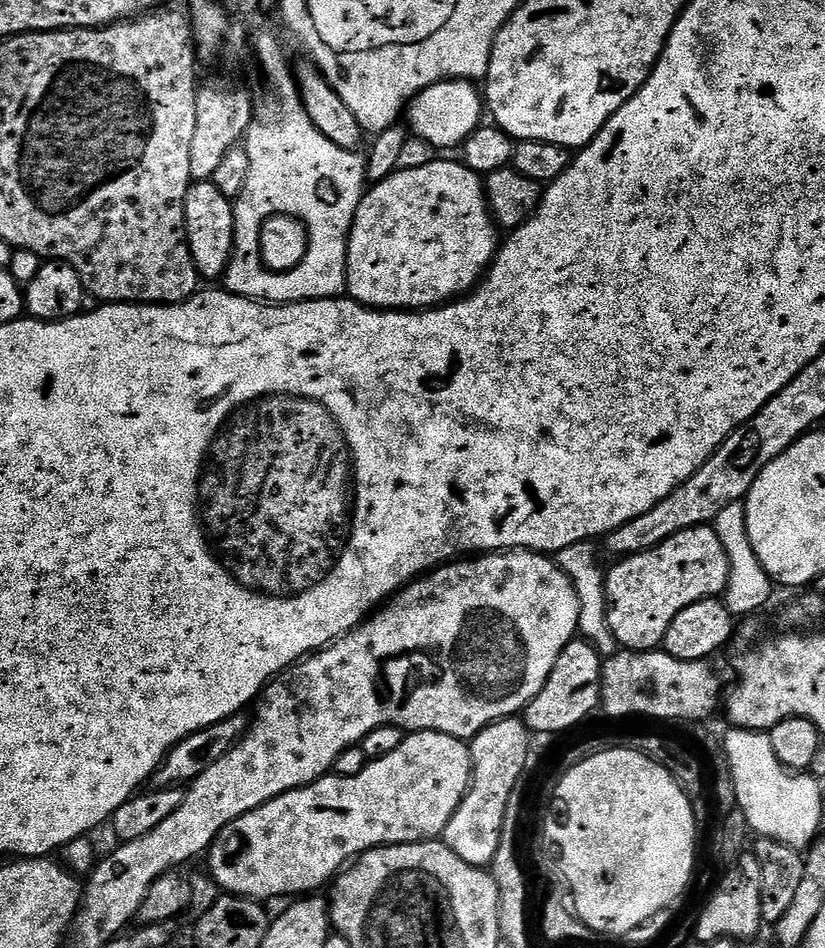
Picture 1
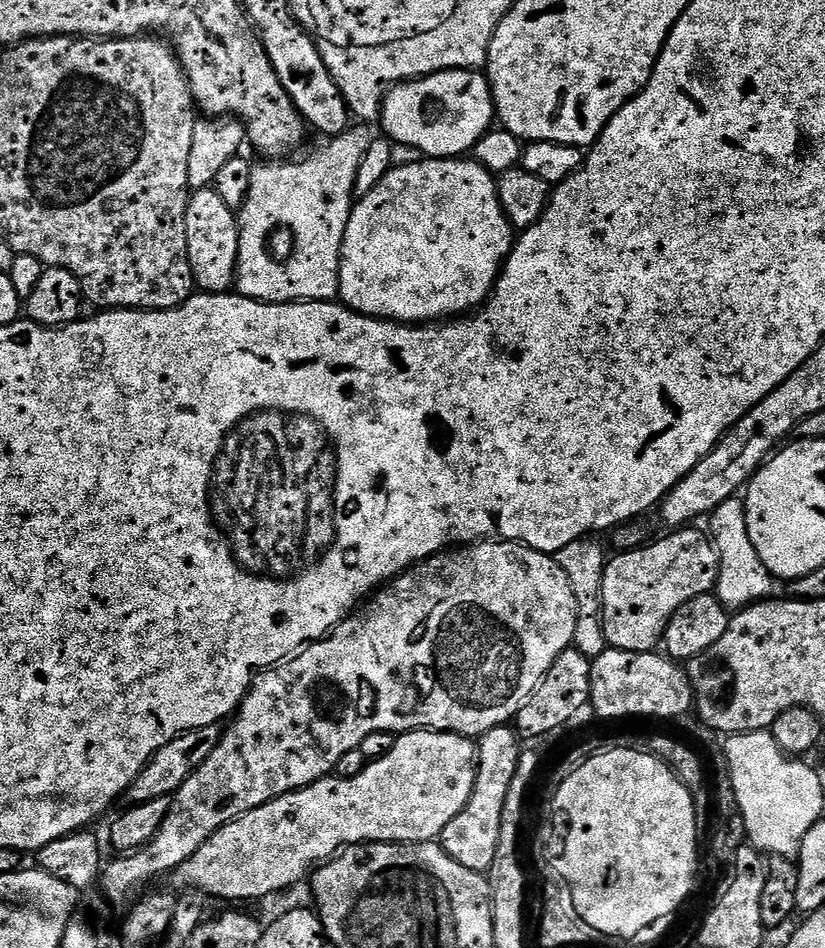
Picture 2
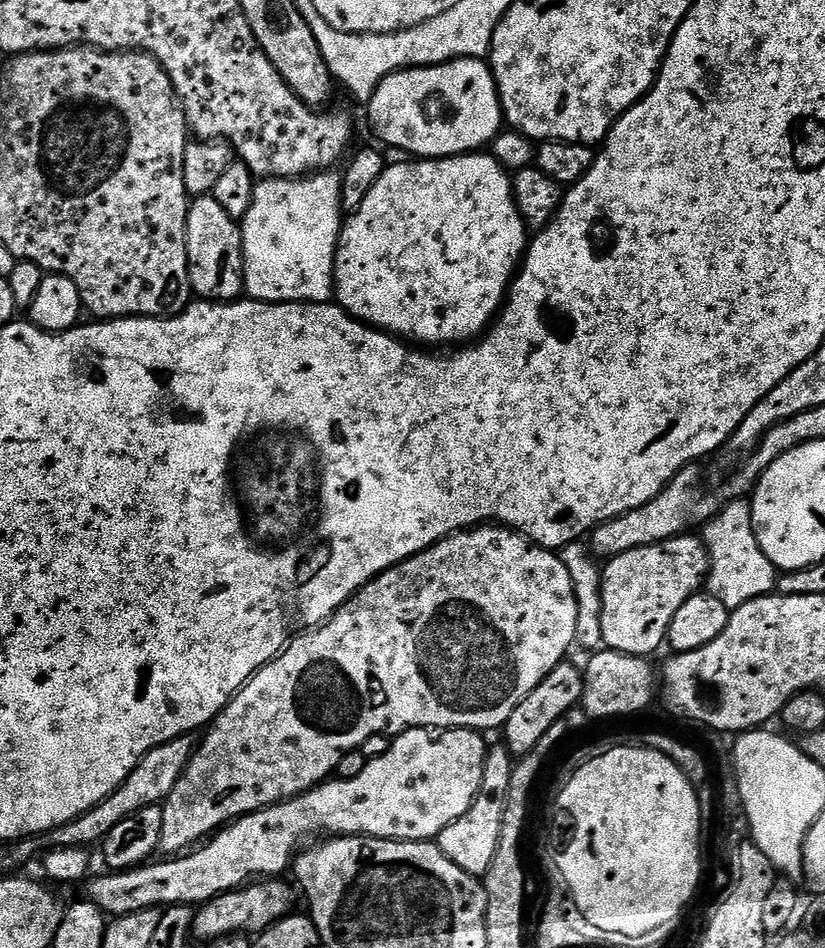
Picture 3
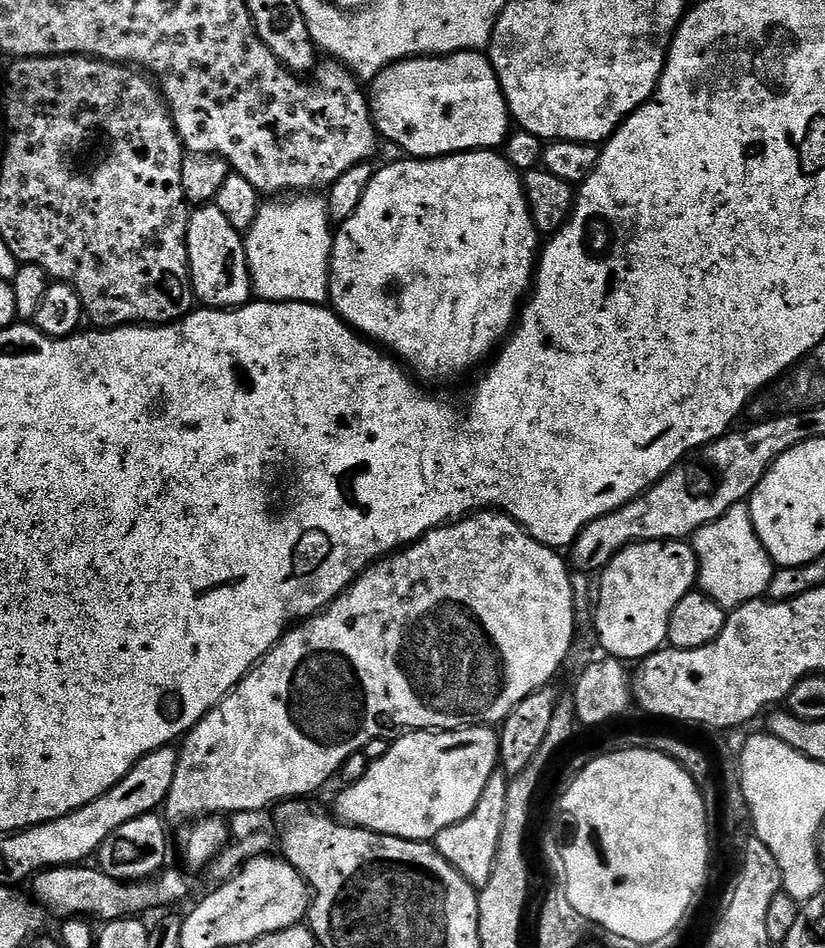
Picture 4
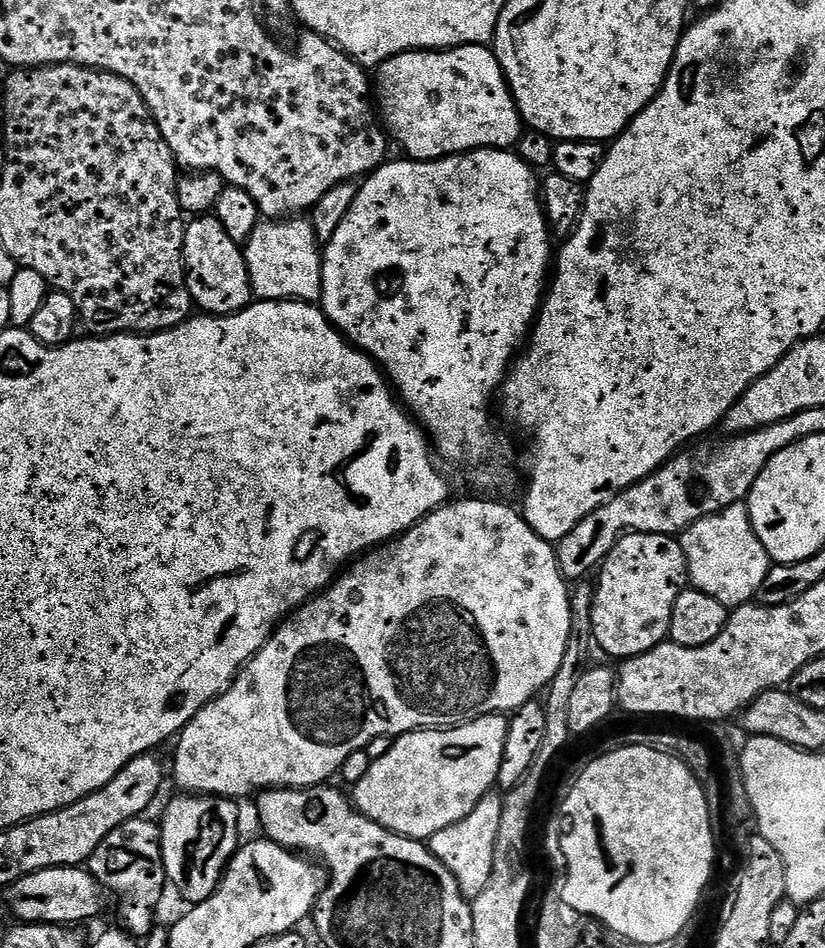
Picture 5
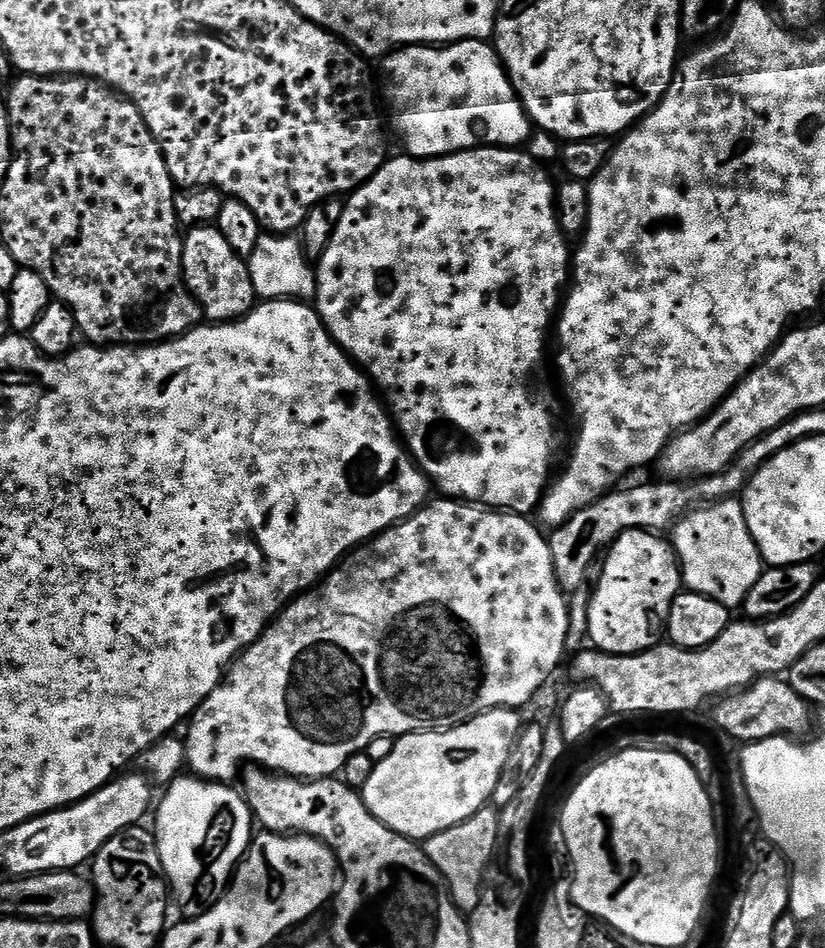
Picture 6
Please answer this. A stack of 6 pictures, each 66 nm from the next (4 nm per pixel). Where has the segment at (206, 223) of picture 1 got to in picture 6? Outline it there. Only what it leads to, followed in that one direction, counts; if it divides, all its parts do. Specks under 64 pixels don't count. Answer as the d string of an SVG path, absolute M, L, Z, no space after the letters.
M215 226L194 228L184 236L184 281L212 322L231 322L247 316L258 300L245 257L230 247Z

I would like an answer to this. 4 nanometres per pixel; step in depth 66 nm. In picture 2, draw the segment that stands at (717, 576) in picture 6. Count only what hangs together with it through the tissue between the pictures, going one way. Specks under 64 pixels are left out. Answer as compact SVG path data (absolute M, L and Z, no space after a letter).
M733 498L722 502L722 506L718 506L710 514L708 522L707 531L710 533L720 563L714 589L716 599L729 610L739 610L769 599L773 595L774 577L766 562L758 558L758 550L754 550L754 542L750 542L750 530L746 526L746 506L743 499Z

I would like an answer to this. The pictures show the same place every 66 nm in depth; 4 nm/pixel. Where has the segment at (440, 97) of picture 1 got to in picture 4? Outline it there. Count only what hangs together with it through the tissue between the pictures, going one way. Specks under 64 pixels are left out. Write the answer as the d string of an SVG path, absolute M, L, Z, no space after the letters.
M483 51L399 60L372 79L367 98L377 133L412 158L496 150L510 135L508 103Z

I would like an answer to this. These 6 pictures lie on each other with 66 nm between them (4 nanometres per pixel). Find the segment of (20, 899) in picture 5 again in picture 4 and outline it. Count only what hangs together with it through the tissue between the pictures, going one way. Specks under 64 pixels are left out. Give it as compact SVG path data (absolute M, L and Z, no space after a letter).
M57 866L46 868L31 877L31 895L35 903L45 913L60 916L59 918L93 918L101 916L101 921L127 920L140 918L143 912L152 912L155 908L164 908L167 904L176 904L188 896L189 877L183 871L161 871L146 880L119 880L110 878L110 874L101 872L99 867Z

